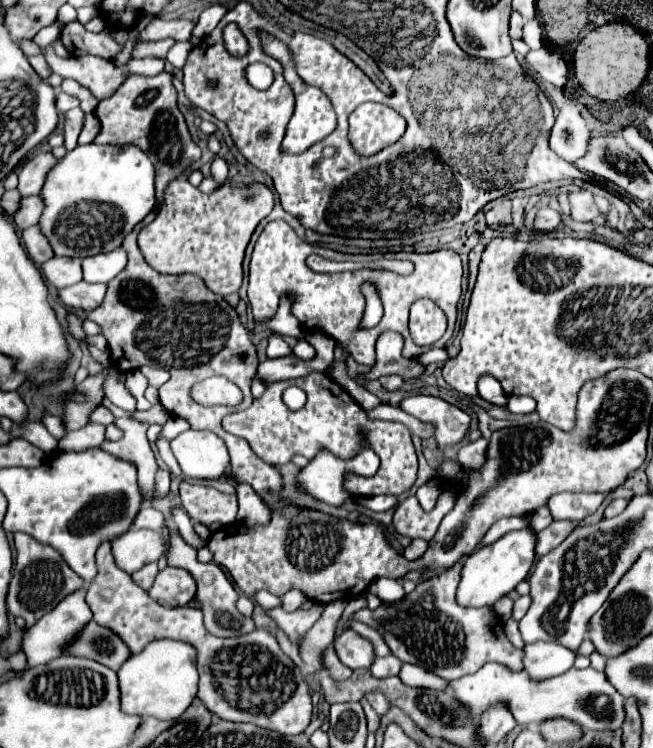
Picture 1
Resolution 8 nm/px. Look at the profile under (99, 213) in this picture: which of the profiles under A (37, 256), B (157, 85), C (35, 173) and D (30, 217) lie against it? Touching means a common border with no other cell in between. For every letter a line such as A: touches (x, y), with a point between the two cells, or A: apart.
A: touches (47, 239)
B: touches (143, 153)
C: touches (45, 174)
D: touches (41, 210)

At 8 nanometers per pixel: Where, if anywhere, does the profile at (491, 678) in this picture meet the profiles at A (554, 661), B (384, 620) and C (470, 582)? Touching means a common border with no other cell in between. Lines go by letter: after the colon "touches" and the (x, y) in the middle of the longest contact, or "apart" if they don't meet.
A: touches (545, 678)
B: touches (484, 665)
C: apart

